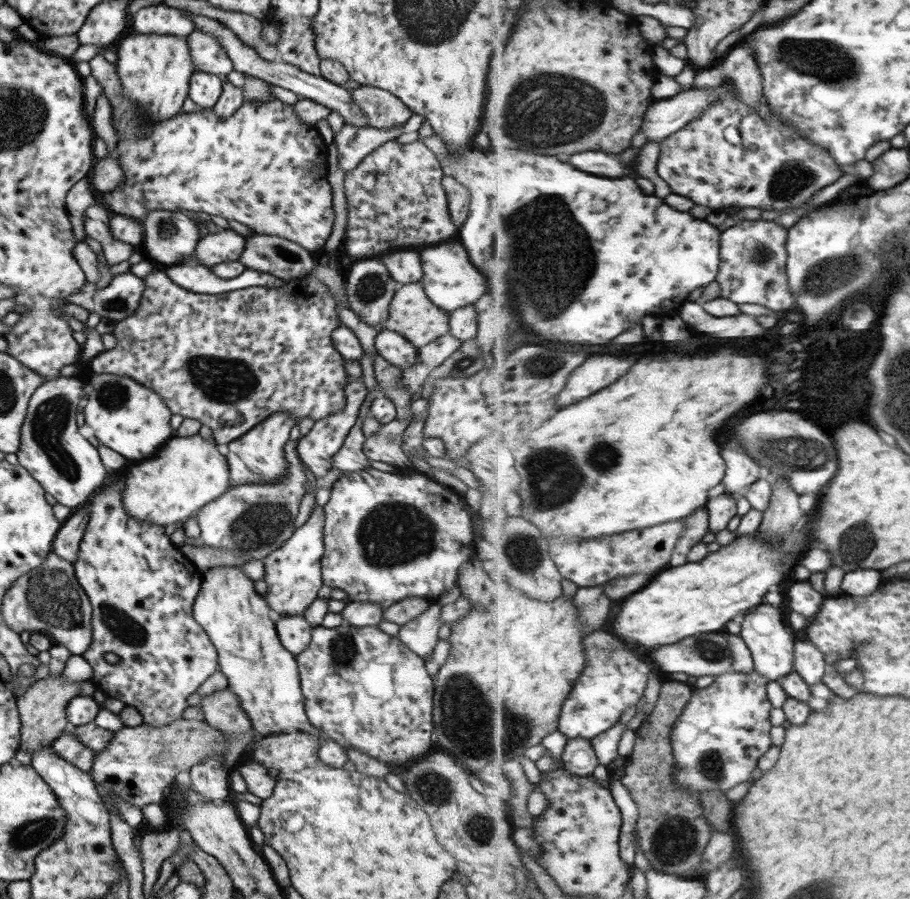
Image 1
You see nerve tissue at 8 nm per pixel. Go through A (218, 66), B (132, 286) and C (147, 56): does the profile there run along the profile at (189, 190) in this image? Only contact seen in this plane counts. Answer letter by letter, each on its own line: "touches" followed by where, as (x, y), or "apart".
A: apart
B: apart
C: touches (135, 107)

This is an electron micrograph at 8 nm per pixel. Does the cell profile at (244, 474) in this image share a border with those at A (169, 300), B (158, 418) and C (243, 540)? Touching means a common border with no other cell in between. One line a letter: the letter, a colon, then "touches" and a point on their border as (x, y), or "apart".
A: touches (262, 420)
B: apart
C: touches (267, 483)

